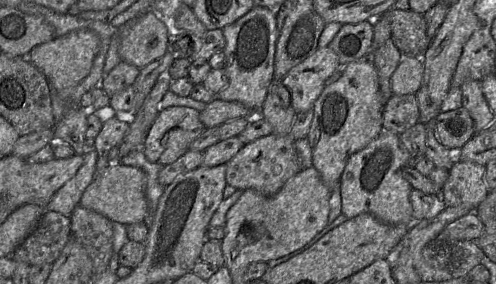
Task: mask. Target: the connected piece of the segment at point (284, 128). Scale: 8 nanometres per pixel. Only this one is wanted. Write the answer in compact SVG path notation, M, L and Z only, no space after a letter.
M273 79L261 109L263 116L272 126L273 133L290 135L295 112L291 105L291 96L282 81Z

